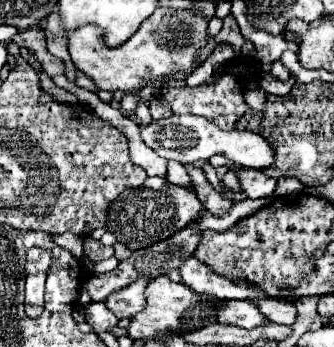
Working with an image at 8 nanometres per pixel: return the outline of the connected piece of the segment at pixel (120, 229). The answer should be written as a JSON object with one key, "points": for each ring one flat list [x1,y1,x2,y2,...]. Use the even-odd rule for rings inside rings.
{"points":[[148,178,142,186,126,190,110,202,106,214,106,230,112,232,116,240,130,250,138,250,172,236,174,232,178,232,178,228,184,228,190,220,194,220,194,216,198,216,202,208,202,202,192,190,170,184,162,178]]}

